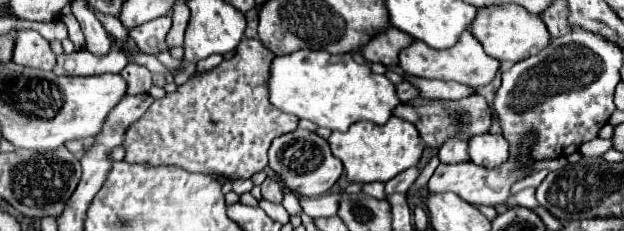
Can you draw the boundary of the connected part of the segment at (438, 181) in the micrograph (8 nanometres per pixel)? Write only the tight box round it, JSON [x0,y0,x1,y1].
[429,157,567,206]

